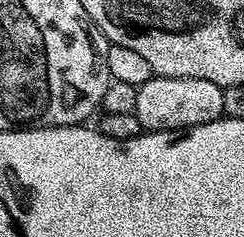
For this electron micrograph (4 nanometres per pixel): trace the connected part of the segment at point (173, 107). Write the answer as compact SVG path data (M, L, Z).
M155 75L138 87L134 116L140 121L143 132L184 131L187 127L204 125L223 118L224 90L212 81L200 77L164 77Z

